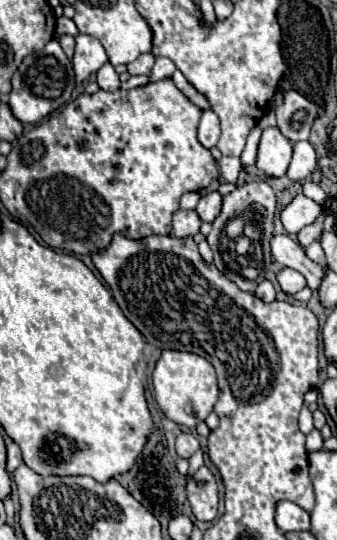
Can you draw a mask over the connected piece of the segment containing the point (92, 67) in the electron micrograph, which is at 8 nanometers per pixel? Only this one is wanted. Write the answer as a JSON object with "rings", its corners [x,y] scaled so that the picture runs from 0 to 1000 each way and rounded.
{"rings":[[[234,61],[223,76],[228,83],[223,83],[223,102],[217,102],[217,128],[223,128],[223,146],[240,154],[270,135],[294,131],[294,124],[312,120],[323,109],[294,72]]]}

